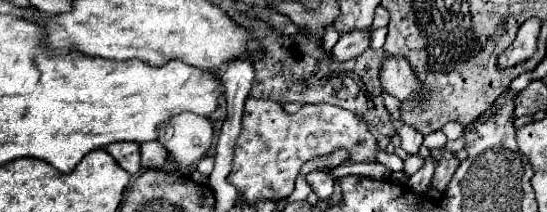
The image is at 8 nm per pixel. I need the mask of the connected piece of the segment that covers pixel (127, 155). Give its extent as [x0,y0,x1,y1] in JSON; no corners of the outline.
[105,142,141,176]

